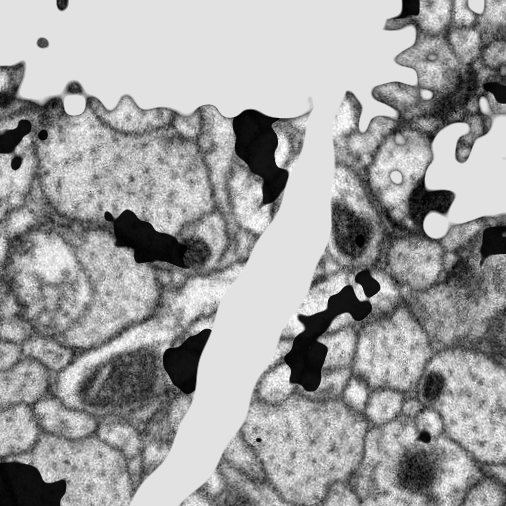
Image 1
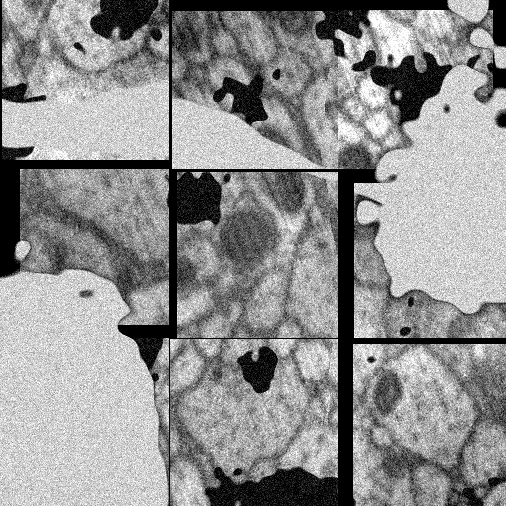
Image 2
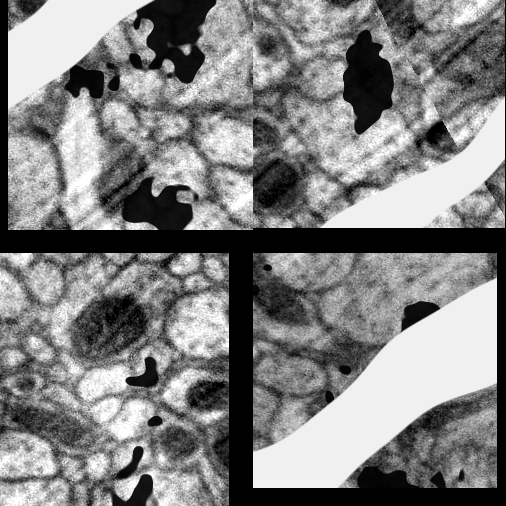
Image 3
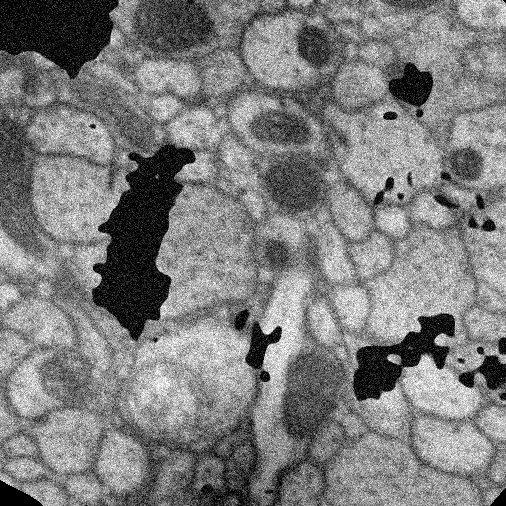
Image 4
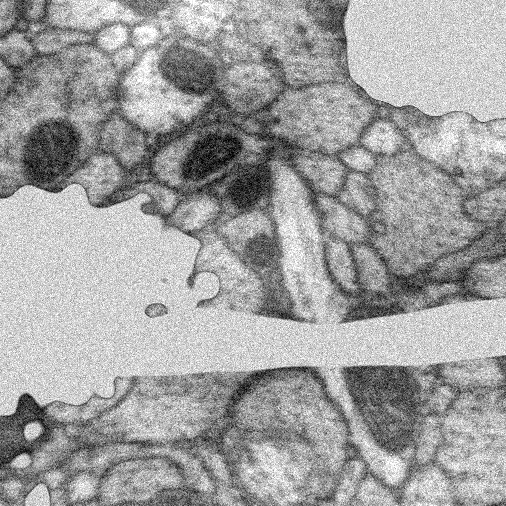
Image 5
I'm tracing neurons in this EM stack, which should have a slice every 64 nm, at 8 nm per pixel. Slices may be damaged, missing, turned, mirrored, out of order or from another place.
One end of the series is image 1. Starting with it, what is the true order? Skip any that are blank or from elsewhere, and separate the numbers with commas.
1, 5, 2, 4, 3

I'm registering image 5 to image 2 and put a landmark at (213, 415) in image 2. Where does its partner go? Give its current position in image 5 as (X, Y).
(410, 240)

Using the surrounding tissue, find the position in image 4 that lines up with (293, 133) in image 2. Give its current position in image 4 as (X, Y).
(270, 102)

